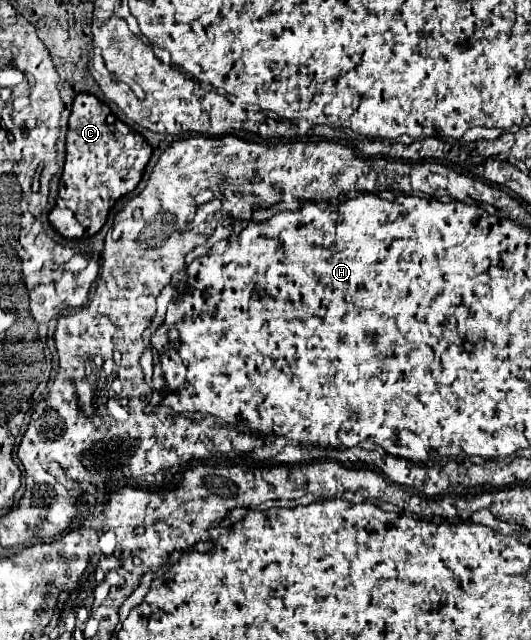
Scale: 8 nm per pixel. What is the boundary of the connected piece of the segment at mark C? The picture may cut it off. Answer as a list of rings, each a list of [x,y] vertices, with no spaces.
[[[77,93],[69,117],[65,143],[67,157],[61,173],[57,205],[49,213],[51,225],[63,237],[83,239],[95,235],[105,225],[111,207],[139,185],[143,169],[151,159],[151,145],[139,133],[131,137],[131,129],[109,117],[111,109],[103,101],[89,93]]]

